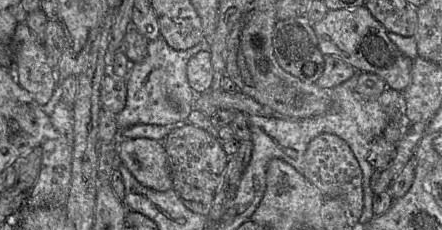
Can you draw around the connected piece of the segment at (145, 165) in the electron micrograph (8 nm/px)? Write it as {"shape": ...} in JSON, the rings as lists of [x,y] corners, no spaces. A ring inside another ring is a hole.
{"shape":[[[121,138],[118,155],[143,186],[164,192],[173,189],[170,165],[163,142],[147,138]]]}

